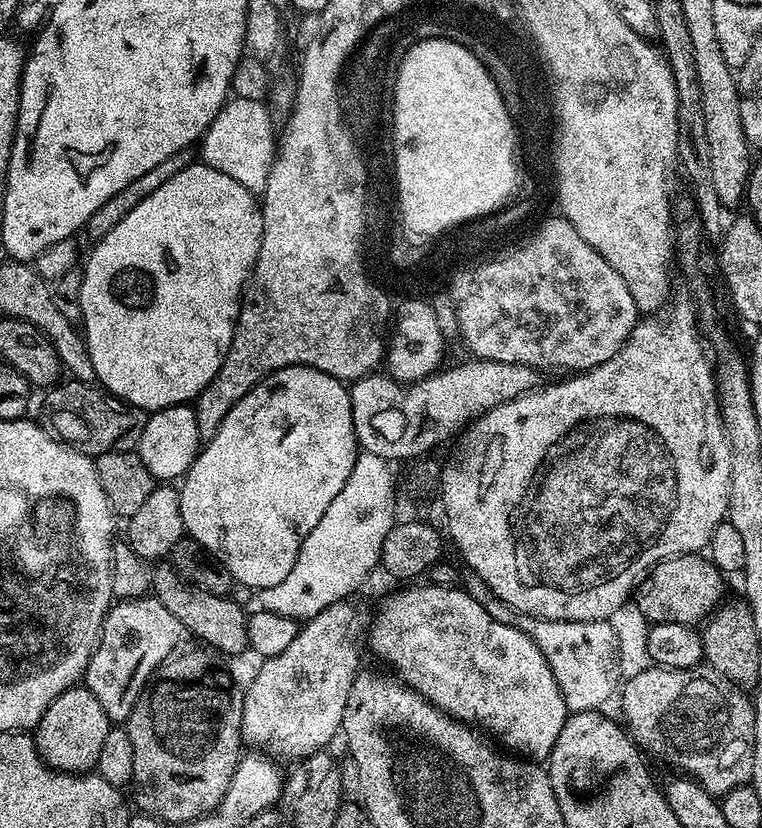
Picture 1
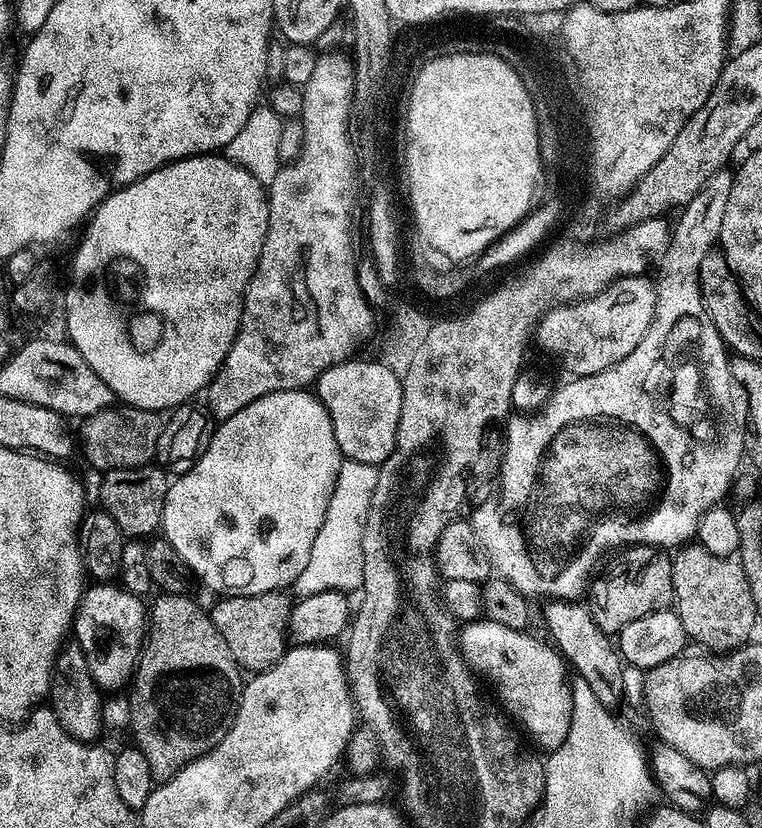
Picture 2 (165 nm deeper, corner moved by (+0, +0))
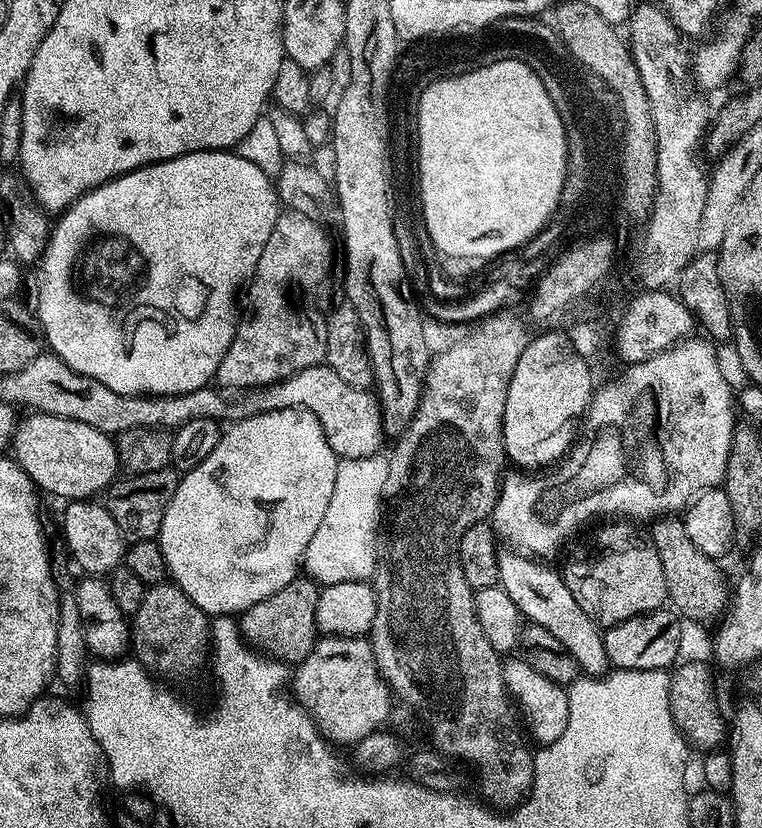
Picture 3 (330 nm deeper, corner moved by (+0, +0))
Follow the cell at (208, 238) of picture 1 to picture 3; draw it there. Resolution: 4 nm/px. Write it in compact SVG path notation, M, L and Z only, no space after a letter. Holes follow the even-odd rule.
M232 150L191 152L173 160L161 160L158 164L135 168L133 172L93 188L59 213L57 220L60 221L51 225L48 244L34 268L34 315L47 347L48 344L52 347L49 348L51 355L57 356L78 374L94 378L102 382L102 386L110 386L110 390L123 396L177 396L190 390L209 387L236 333L236 295L239 292L241 295L242 289L249 283L253 270L258 266L258 258L262 258L266 241L270 239L270 234L274 234L274 226L280 215L280 193L273 177L262 174L254 162L246 162L246 158L237 156Z

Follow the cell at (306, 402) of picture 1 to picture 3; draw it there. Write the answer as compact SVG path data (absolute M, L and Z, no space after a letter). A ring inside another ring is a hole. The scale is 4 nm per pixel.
M279 408L266 414L258 414L254 418L229 423L221 431L218 446L214 446L214 450L206 454L204 461L194 466L194 470L181 475L178 490L174 498L170 498L170 506L166 506L158 543L168 567L168 576L187 594L190 602L194 602L194 606L198 606L212 618L243 614L250 606L270 598L270 594L278 594L278 590L282 590L282 586L290 583L301 571L306 546L310 546L310 538L314 538L318 525L326 515L326 506L330 506L330 494L334 494L337 463L338 458L334 450L330 450L330 442L326 442L326 434L318 418L314 418L314 414L310 414L305 408Z

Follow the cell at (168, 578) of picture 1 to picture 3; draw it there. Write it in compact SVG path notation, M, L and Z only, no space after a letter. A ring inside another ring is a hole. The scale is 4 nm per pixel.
M297 574L290 583L282 586L278 594L270 594L262 602L247 608L238 623L245 639L261 653L289 666L299 665L312 652L318 639L316 611L321 585L307 574Z

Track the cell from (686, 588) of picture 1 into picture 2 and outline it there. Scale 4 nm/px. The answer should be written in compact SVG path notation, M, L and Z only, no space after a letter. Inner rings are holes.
M640 546L636 557L620 564L608 581L593 579L590 584L590 611L598 627L609 634L618 634L630 622L665 611L673 603L676 591L672 581L672 556L655 546Z

